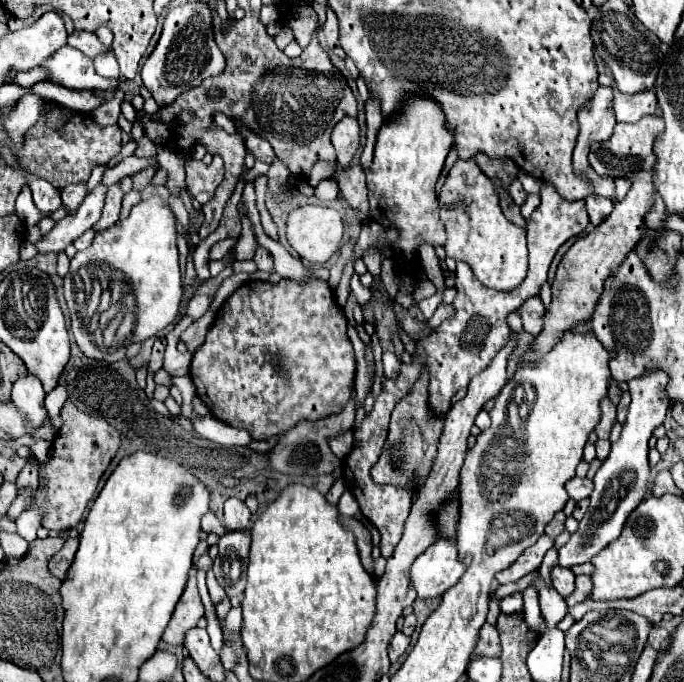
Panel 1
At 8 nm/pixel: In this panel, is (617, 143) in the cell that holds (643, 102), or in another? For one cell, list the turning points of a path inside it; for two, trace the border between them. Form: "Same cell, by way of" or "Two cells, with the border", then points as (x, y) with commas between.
Two cells, with the border (617, 122), (625, 122), (631, 124), (634, 122), (639, 122), (643, 117), (660, 114)

